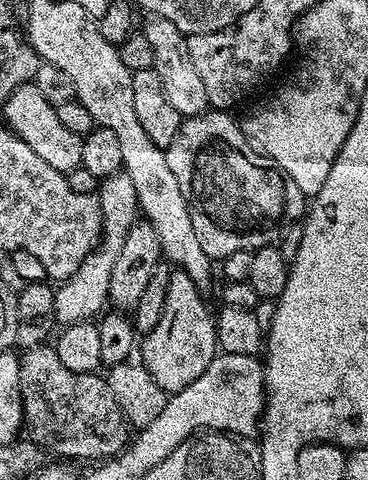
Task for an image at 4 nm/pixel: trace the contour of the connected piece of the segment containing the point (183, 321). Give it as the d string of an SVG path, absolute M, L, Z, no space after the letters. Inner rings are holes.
M179 269L173 270L170 285L166 285L166 306L162 309L162 318L139 344L139 362L144 364L150 377L158 381L163 391L171 393L186 389L190 381L206 373L206 365L210 365L210 361L218 354L216 316L213 308L208 308L200 295L203 295L201 288L190 281L188 274Z

